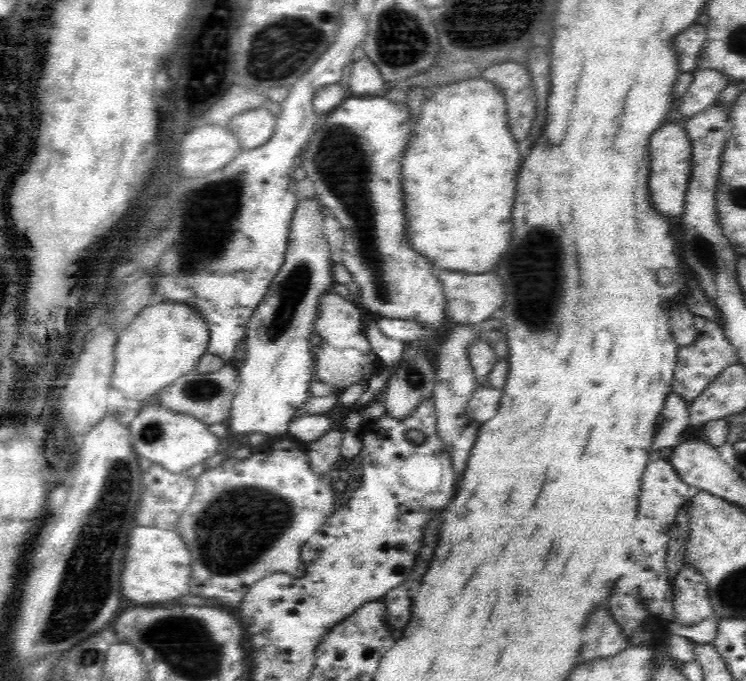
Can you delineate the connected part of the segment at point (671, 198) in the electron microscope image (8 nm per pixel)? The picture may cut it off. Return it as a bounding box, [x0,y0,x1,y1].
[648,120,692,218]

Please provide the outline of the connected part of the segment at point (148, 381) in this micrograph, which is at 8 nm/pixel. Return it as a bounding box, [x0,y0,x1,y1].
[110,302,210,408]

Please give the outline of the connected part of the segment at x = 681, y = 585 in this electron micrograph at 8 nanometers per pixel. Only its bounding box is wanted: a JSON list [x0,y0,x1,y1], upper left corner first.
[674,564,714,626]

